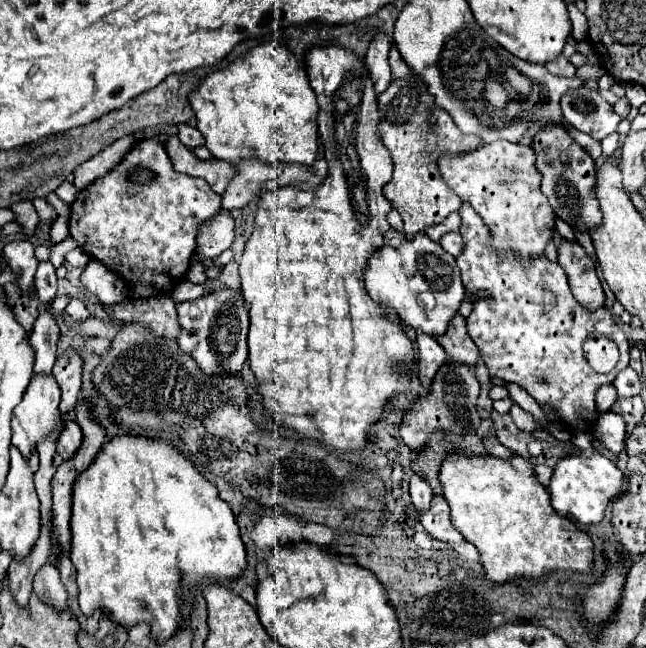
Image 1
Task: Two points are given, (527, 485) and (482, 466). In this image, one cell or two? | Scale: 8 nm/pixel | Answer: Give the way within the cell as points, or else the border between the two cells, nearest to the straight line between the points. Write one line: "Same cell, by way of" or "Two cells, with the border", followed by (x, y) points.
Same cell, by way of (501, 469)

